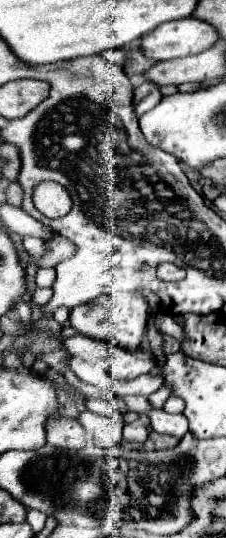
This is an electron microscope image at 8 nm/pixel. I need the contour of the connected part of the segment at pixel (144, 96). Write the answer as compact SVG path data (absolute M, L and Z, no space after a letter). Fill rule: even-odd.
M144 82L134 90L134 110L138 116L152 110L160 100L162 100L162 96L160 96L160 90L156 84Z

